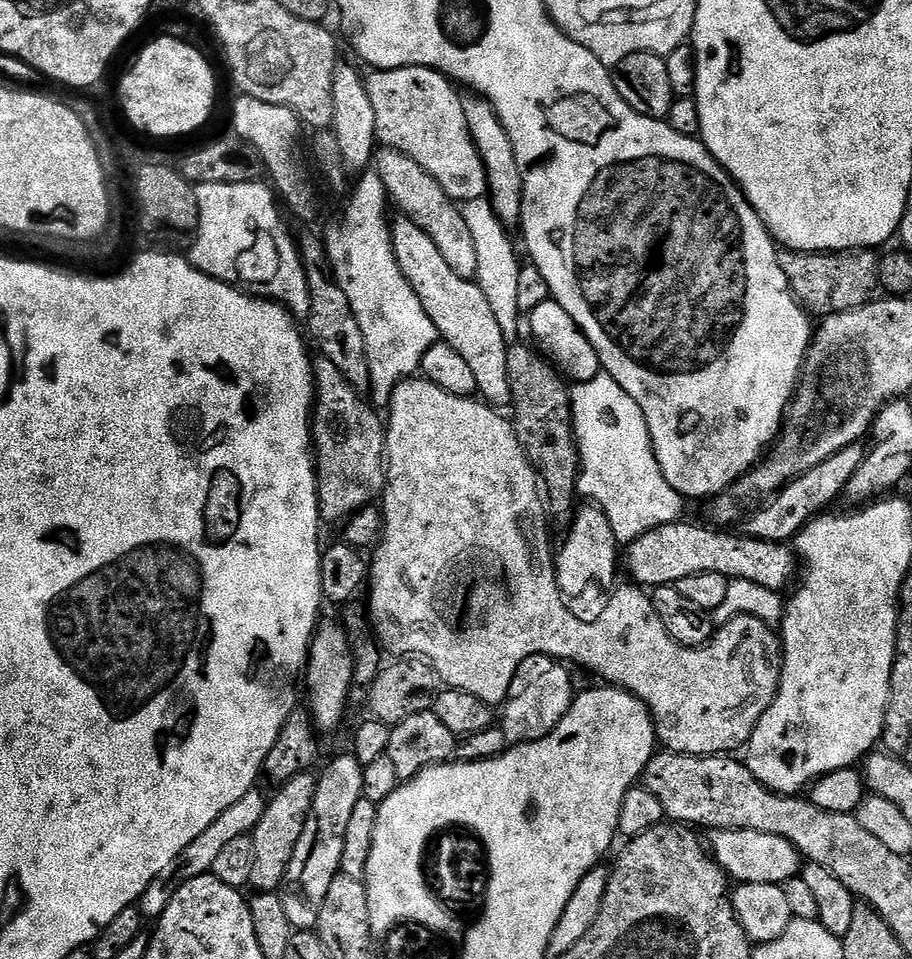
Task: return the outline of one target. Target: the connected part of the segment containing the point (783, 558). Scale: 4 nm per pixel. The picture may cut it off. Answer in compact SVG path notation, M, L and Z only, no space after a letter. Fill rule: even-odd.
M677 522L658 526L646 534L642 534L637 540L631 541L628 548L628 572L633 576L637 585L645 589L662 588L665 586L674 586L682 578L690 578L698 574L720 574L727 578L729 582L734 580L745 580L758 586L762 586L770 592L777 594L783 593L783 588L793 580L798 572L798 560L794 555L793 549L787 543L775 544L765 540L754 540L743 538L739 540L736 536L731 536L728 530L712 530L716 532L707 532L706 529L694 524L684 524Z

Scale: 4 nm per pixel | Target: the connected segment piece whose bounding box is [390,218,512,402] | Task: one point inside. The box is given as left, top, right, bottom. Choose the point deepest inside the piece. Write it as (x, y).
(462, 317)

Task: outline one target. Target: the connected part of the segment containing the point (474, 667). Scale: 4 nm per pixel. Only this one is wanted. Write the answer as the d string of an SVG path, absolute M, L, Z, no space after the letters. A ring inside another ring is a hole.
M409 378L404 380L401 384L397 384L396 388L392 392L392 396L388 399L386 405L386 431L384 434L384 459L386 461L386 479L384 481L384 490L382 493L382 515L384 517L384 531L381 533L379 540L376 541L374 547L370 552L370 567L368 569L368 578L366 581L366 592L368 588L368 616L372 619L372 624L376 627L376 632L380 635L379 643L383 645L385 649L389 648L393 652L393 657L396 658L419 658L421 661L427 662L430 665L431 671L434 673L437 681L441 685L453 688L459 692L465 692L480 701L482 704L489 706L500 706L503 705L504 701L508 698L508 691L510 690L510 682L514 678L514 674L518 670L518 666L527 664L530 658L535 656L548 656L549 659L557 662L567 662L569 665L577 664L580 668L585 668L592 676L597 676L597 681L603 682L605 685L613 688L621 688L623 692L628 692L631 696L637 696L644 705L647 706L648 712L652 716L652 725L656 728L656 739L667 751L677 752L679 756L726 756L729 754L736 754L736 751L743 749L747 745L748 740L752 737L752 731L758 726L758 722L762 718L762 714L766 714L766 710L776 700L776 691L780 688L780 670L782 667L782 644L776 636L771 627L767 624L763 624L758 618L753 616L735 616L729 624L719 625L713 631L711 640L707 644L701 646L701 648L683 648L678 641L674 638L670 638L670 634L662 626L662 622L658 618L658 614L654 610L652 605L651 595L645 594L639 587L631 586L632 588L620 588L617 587L615 591L611 593L612 597L608 600L608 605L604 608L604 613L601 614L597 620L592 620L589 624L583 624L576 616L571 616L566 609L560 608L560 600L562 601L562 593L560 586L556 582L556 561L554 559L554 544L548 541L548 524L544 521L544 512L540 509L540 500L542 504L542 496L538 491L538 477L532 470L531 464L528 462L528 457L524 455L523 451L518 447L516 442L516 433L510 427L509 421L504 420L495 412L495 407L489 406L487 403L481 402L476 398L469 398L467 396L454 396L442 390L437 384L432 384L430 381L423 378Z

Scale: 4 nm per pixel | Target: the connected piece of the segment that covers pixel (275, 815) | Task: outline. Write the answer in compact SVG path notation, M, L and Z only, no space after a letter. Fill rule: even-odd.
M311 771L300 772L290 782L279 785L276 792L265 803L264 813L258 826L250 833L253 846L253 862L250 866L248 883L257 893L276 892L284 880L286 866L290 866L290 858L294 858L294 846L298 846L298 838L302 834L302 826L314 802L316 776Z

